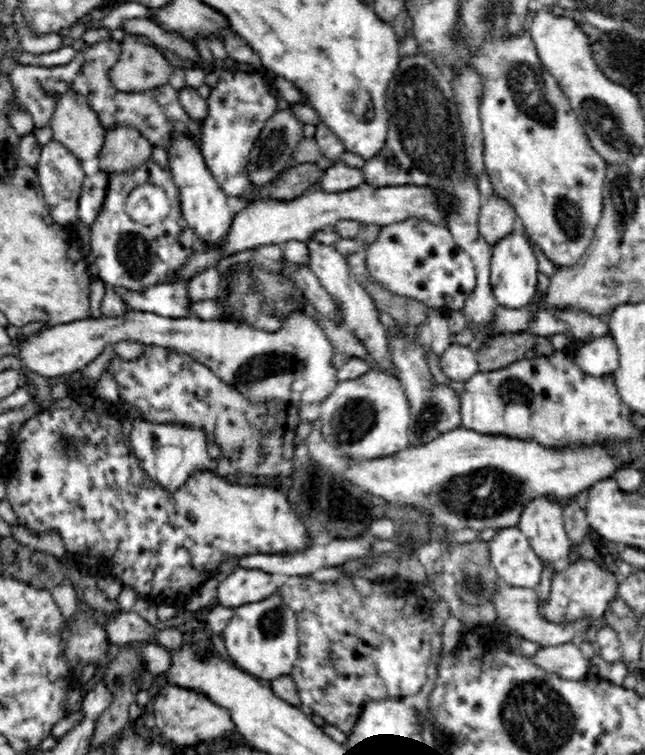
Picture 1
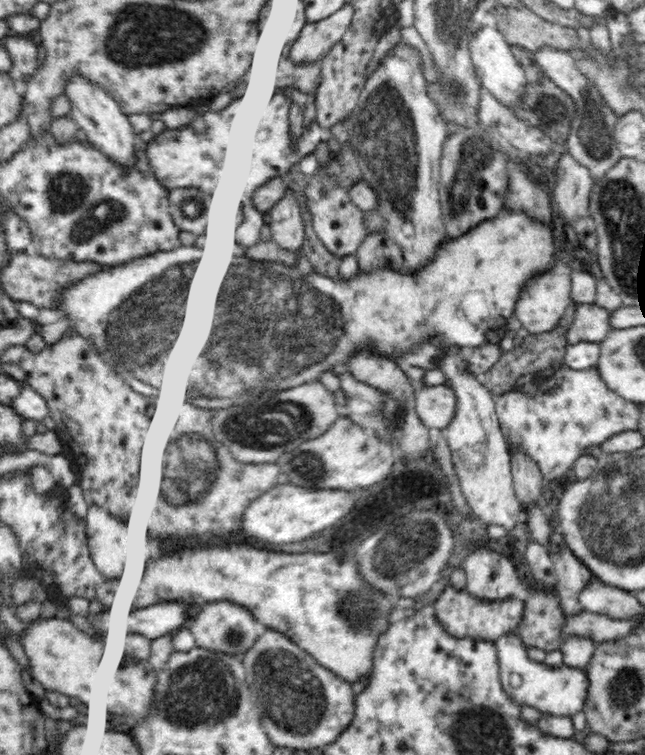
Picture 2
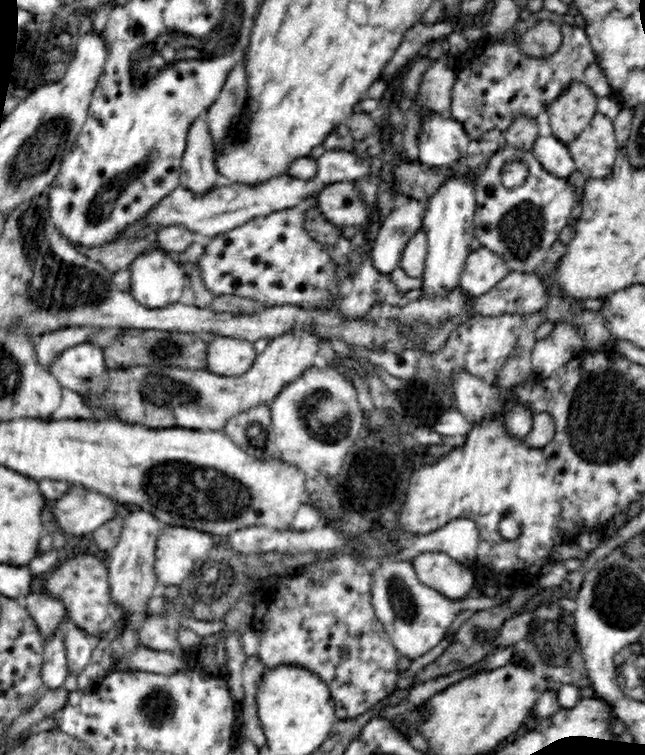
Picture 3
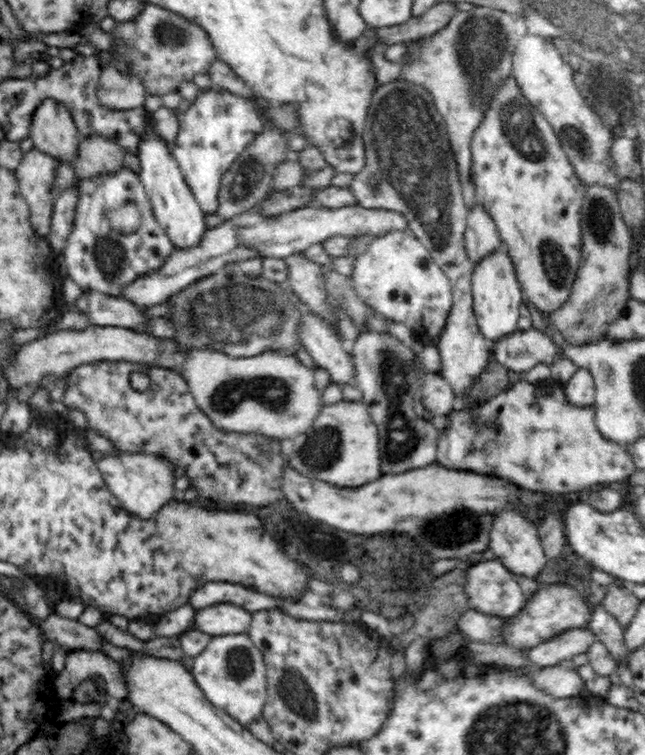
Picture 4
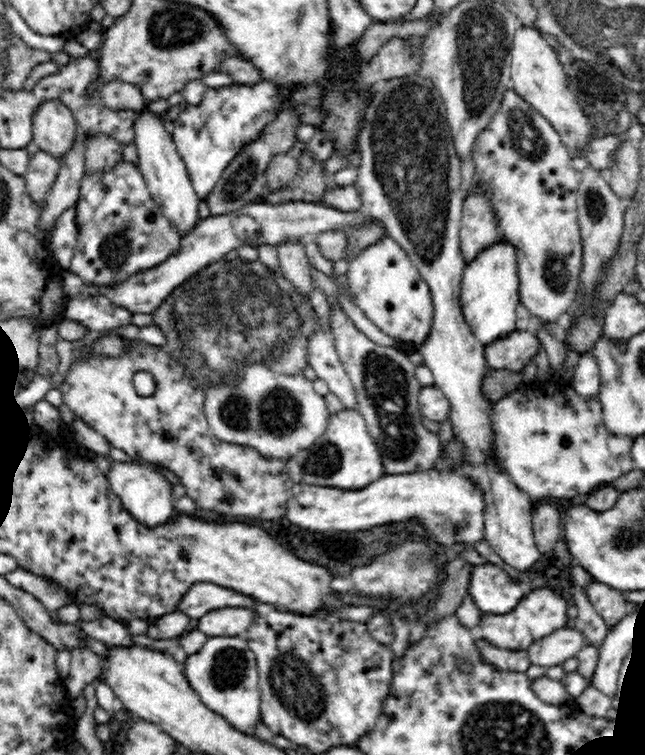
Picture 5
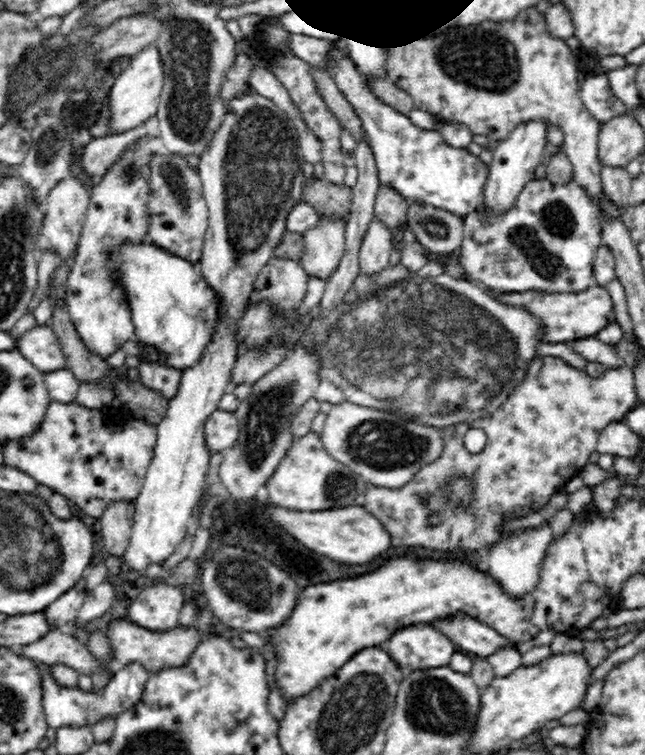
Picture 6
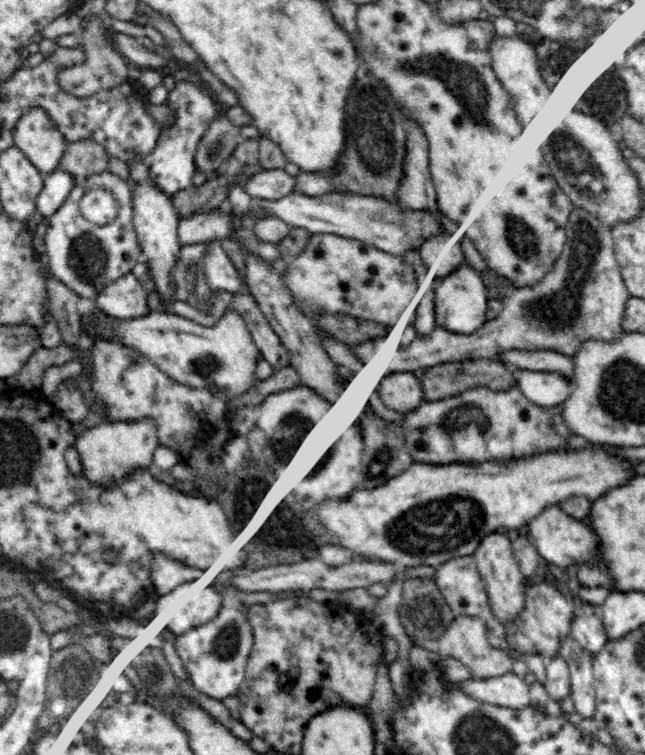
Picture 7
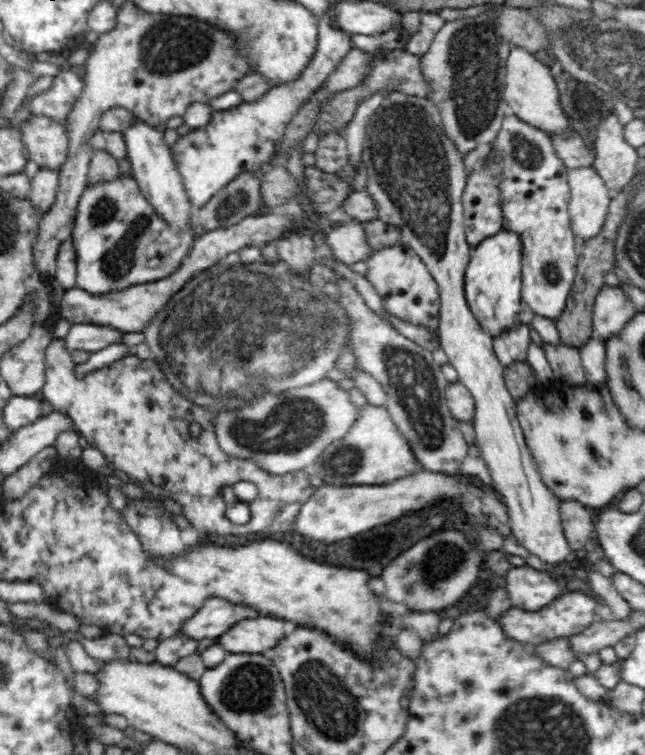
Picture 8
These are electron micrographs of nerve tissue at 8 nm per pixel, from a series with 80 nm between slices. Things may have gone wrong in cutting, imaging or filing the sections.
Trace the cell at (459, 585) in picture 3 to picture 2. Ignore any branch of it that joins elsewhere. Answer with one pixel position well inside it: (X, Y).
(222, 627)

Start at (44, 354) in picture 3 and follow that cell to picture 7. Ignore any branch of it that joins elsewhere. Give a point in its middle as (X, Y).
(538, 361)

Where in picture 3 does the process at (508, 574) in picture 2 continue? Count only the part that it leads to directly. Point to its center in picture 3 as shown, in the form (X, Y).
(179, 547)

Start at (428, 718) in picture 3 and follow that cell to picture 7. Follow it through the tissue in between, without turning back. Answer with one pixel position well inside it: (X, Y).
(141, 737)

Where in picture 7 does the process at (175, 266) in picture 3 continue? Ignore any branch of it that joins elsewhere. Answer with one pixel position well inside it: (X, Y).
(460, 301)

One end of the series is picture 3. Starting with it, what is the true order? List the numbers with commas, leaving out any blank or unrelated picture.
3, 7, 1, 4, 5, 8, 6, 2

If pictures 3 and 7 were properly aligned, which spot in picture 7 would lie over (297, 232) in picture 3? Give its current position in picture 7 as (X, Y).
(309, 255)

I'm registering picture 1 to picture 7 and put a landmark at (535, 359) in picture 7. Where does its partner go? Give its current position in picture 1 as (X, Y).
(579, 331)

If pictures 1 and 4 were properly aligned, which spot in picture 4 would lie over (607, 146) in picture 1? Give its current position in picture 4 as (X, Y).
(588, 179)

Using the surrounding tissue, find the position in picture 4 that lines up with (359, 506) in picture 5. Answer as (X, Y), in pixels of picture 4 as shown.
(356, 502)

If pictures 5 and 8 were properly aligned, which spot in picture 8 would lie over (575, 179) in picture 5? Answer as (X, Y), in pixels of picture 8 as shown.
(567, 184)

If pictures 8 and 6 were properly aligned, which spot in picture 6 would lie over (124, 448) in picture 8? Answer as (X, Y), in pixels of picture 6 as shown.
(551, 461)

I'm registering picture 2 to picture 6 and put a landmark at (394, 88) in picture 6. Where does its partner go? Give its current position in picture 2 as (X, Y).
(241, 75)

